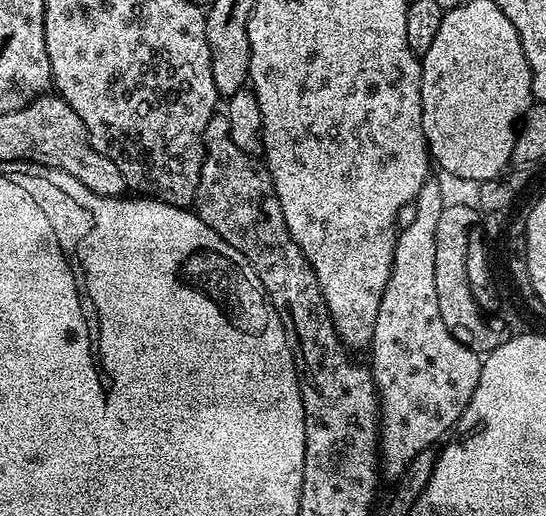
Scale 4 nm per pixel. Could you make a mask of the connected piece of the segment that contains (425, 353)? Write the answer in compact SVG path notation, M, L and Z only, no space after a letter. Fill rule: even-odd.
M435 178L424 181L415 204L418 210L415 221L399 229L396 238L392 273L382 294L382 306L378 306L378 318L370 341L370 371L380 398L378 464L383 475L387 479L389 476L392 482L400 479L406 466L410 466L418 454L429 451L435 440L443 441L455 429L478 386L482 363L481 353L462 346L462 342L446 330L446 322L442 322L442 314L438 314L438 294L434 291L434 234L438 230L438 218L442 218L442 210L446 207L446 199Z

